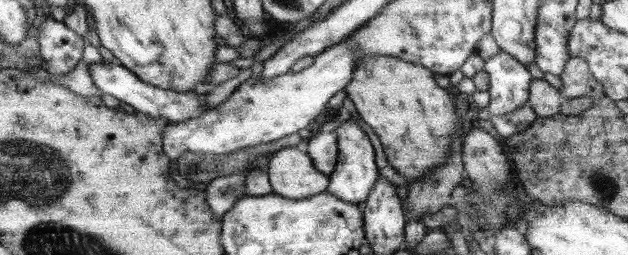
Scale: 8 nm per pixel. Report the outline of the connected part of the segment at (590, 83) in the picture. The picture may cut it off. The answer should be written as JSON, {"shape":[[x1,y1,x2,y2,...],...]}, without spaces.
{"shape":[[582,56,569,59,560,79,563,81,560,93,565,99,588,96,594,100,606,95,604,86,592,75]]}

